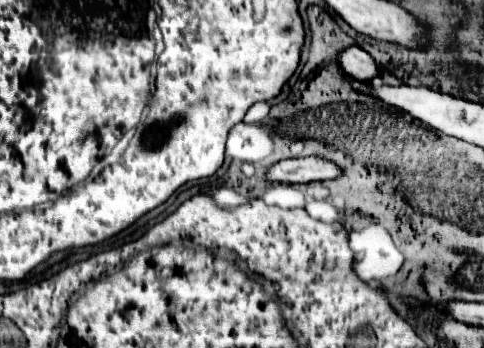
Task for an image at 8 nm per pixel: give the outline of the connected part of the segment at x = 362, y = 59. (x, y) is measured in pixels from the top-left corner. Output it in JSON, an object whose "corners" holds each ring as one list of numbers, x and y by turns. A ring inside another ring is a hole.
{"corners":[[350,46,338,56,340,66,358,82,366,84,382,84,380,80,380,68,376,66,374,58,362,50,360,46]]}

